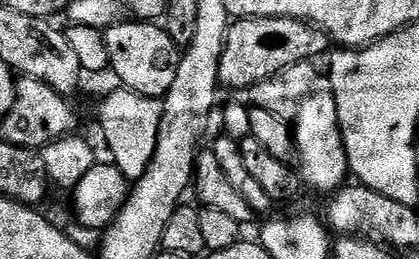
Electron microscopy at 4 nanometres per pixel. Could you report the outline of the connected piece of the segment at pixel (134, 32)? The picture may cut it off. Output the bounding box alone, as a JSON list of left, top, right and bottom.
[105,19,181,97]

